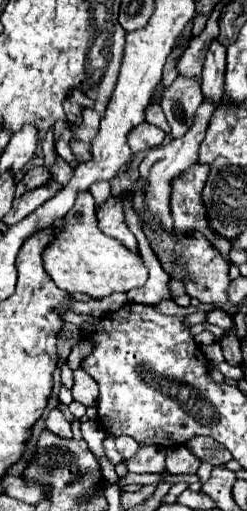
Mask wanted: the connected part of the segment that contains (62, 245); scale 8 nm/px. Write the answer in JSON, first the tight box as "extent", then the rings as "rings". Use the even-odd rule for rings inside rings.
{"extent":[43,191,147,299],"rings":[[[89,191],[77,195],[73,209],[65,215],[65,227],[57,231],[55,241],[43,251],[45,271],[55,285],[67,293],[85,293],[93,299],[109,297],[111,293],[127,293],[143,287],[147,281],[147,267],[139,251],[129,251],[121,241],[101,233],[95,217],[95,203]]]}

